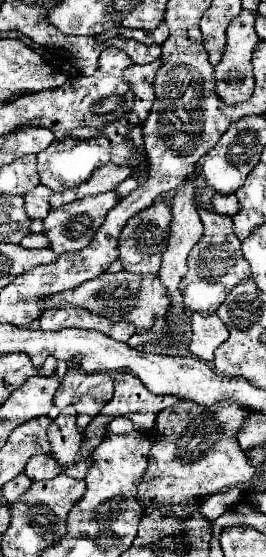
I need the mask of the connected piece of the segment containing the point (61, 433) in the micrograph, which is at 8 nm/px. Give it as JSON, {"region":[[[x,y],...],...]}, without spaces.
{"region":[[[70,405],[61,411],[60,416],[56,416],[54,426],[48,430],[48,442],[50,442],[50,446],[52,446],[52,456],[58,458],[60,466],[64,468],[64,472],[66,472],[68,476],[72,476],[72,478],[84,478],[86,472],[88,472],[88,468],[92,466],[92,456],[82,458],[80,448],[82,448],[82,444],[84,444],[84,432],[86,432],[86,430],[76,424],[76,416],[73,415],[76,415],[76,411],[74,406]]]}

